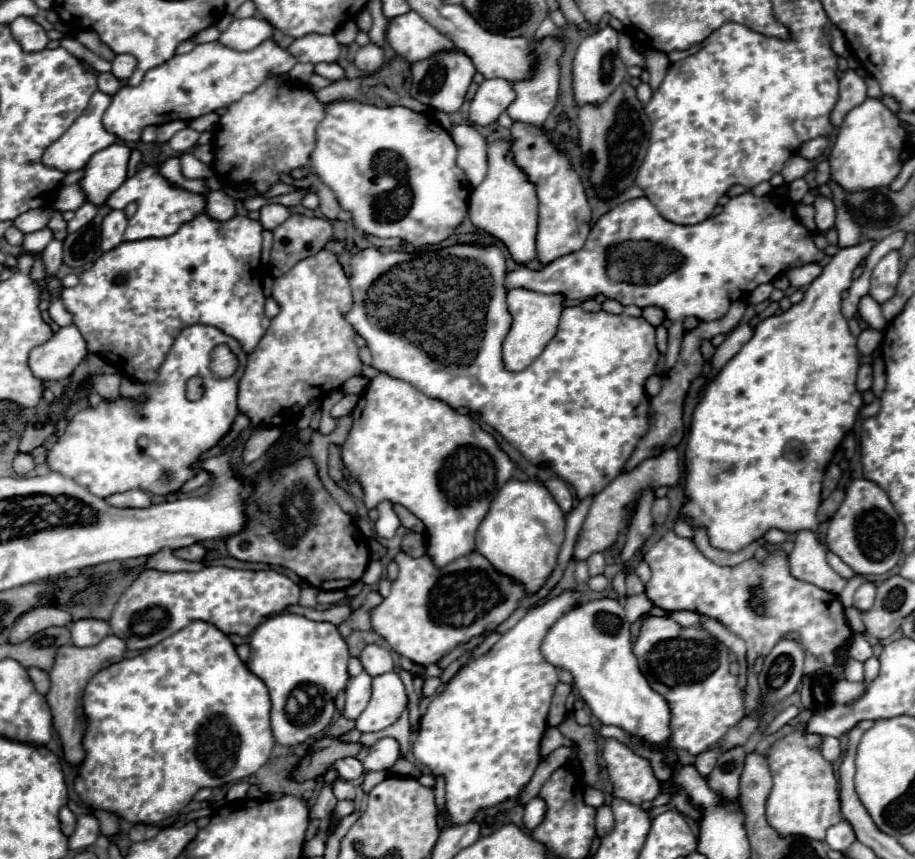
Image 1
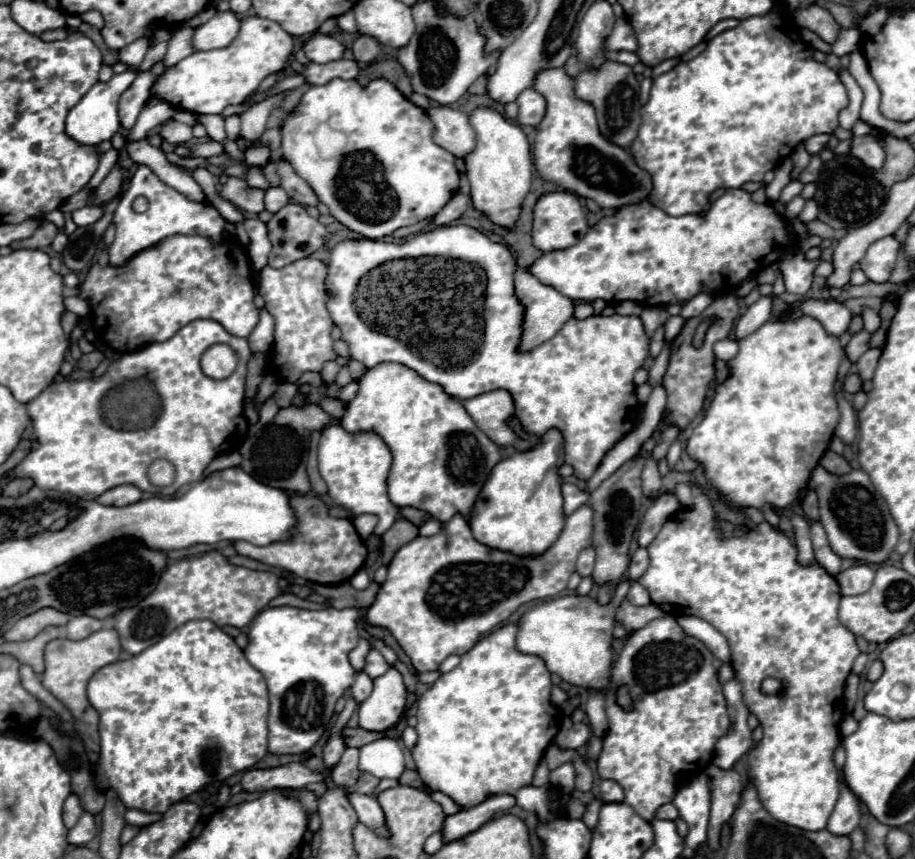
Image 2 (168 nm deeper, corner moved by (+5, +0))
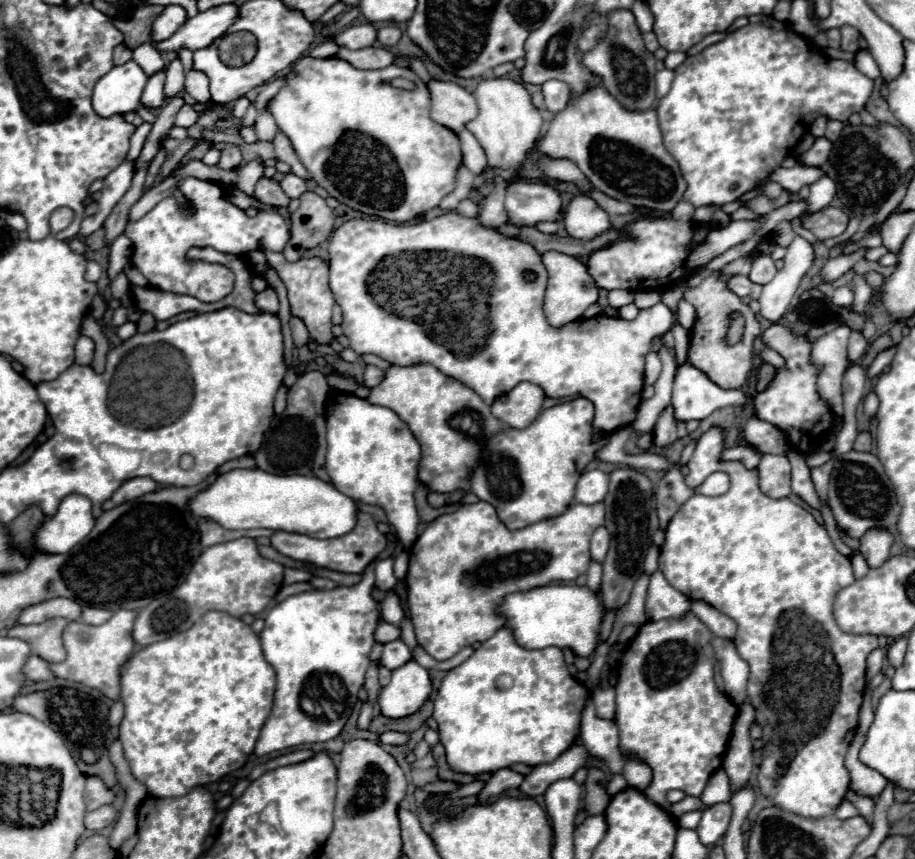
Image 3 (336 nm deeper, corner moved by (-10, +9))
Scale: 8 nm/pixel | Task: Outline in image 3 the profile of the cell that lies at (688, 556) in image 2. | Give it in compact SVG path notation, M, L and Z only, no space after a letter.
M710 428L700 440L698 446L688 462L690 474L686 476L686 484L692 484L694 488L700 486L712 472L726 472L730 476L730 490L722 496L710 498L710 496L692 496L686 504L682 504L682 508L676 512L676 516L670 520L668 528L666 528L666 542L660 548L660 560L658 560L658 568L660 572L666 576L666 580L680 590L684 596L688 596L690 600L702 600L710 606L714 606L716 610L724 612L726 616L734 618L738 624L738 634L736 634L736 648L738 654L748 662L750 666L750 676L748 676L748 702L756 708L758 712L758 724L764 726L764 738L766 738L766 746L764 746L764 754L762 754L762 764L760 764L760 772L758 772L758 784L760 790L766 798L770 798L778 808L784 808L786 812L794 812L798 816L804 818L824 818L824 816L832 816L838 808L838 804L844 800L848 788L850 788L850 776L848 770L844 768L844 756L848 750L848 738L852 742L856 728L858 728L858 710L862 704L862 696L864 696L864 674L866 674L866 656L878 648L878 640L876 636L870 634L846 634L838 628L836 620L834 620L834 600L838 596L838 592L846 586L850 586L854 582L854 574L852 574L852 564L850 558L842 556L836 546L832 544L826 528L822 524L818 524L814 520L814 516L810 512L806 512L802 506L794 504L790 498L782 498L782 500L774 500L768 498L766 494L760 492L758 488L758 472L754 470L746 470L742 462L720 462L720 452L724 450L724 438L722 438L722 430L718 428Z

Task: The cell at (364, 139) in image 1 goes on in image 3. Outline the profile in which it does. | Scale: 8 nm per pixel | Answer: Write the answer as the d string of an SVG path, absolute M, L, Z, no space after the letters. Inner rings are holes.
M306 56L292 66L286 86L270 100L270 114L290 138L312 180L328 190L332 198L362 214L404 224L436 208L454 190L456 172L462 166L458 136L430 118L430 104L432 98L426 84L410 68L386 66L382 70L358 70L344 60L314 60ZM398 76L412 80L414 90L392 88L388 82Z

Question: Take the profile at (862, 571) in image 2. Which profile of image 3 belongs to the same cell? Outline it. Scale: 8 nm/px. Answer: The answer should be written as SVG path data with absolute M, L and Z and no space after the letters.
M866 532L860 538L860 554L866 558L870 568L880 568L890 558L892 540L890 532Z

